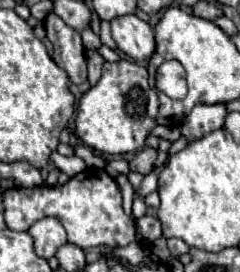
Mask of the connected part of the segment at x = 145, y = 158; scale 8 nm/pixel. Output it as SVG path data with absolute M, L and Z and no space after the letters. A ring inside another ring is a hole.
M142 148L140 152L136 152L136 156L130 160L130 170L140 172L140 174L148 174L156 162L158 150L156 148Z

